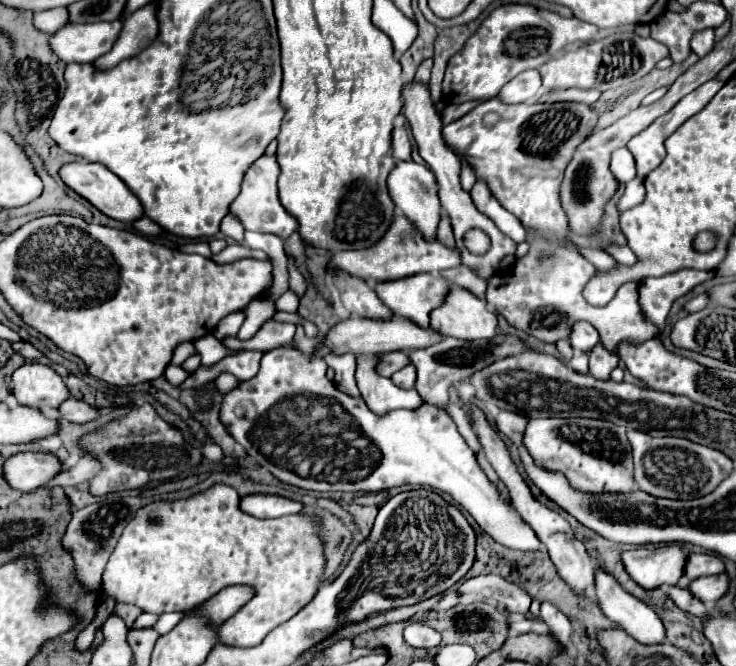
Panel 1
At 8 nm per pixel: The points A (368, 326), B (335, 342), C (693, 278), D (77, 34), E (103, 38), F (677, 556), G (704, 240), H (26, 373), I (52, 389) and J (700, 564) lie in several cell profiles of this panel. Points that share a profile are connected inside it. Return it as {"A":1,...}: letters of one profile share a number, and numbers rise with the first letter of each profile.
{"A":1,"B":1,"C":2,"D":3,"E":3,"F":4,"G":5,"H":6,"I":6,"J":7}

